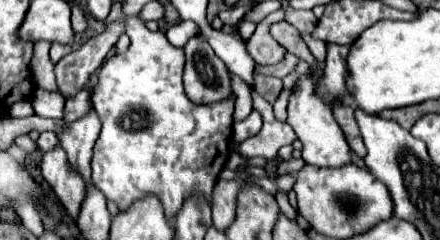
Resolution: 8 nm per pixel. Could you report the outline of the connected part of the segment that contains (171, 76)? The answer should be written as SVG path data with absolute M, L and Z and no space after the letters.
M138 16L126 20L126 34L130 36L128 50L104 62L100 68L100 82L92 96L94 110L102 120L102 132L92 158L92 182L102 190L106 200L118 204L120 212L150 194L162 202L166 220L172 220L188 196L202 196L212 204L214 184L230 156L236 96L230 94L214 104L192 104L182 88L184 48L172 46L164 32L150 32Z

